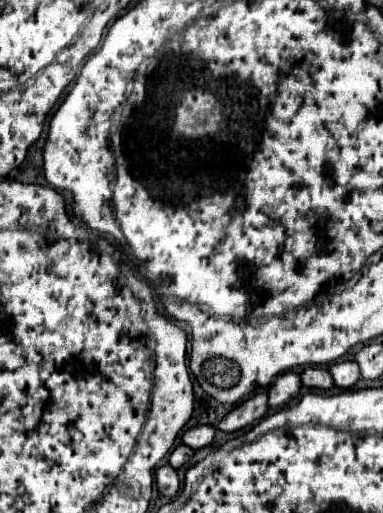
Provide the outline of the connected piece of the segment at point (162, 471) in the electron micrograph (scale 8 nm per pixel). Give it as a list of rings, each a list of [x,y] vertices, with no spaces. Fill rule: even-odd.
[[[168,463],[156,469],[156,487],[158,487],[158,491],[160,491],[162,495],[166,495],[166,497],[176,497],[176,495],[178,495],[180,481],[178,481],[176,471],[174,471]]]

